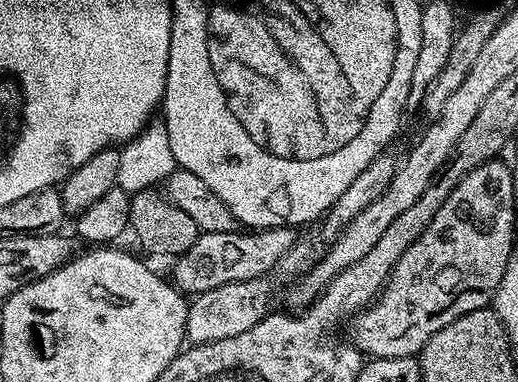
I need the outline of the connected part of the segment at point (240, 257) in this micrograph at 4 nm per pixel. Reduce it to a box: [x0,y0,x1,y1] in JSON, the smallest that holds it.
[173,228,296,294]

